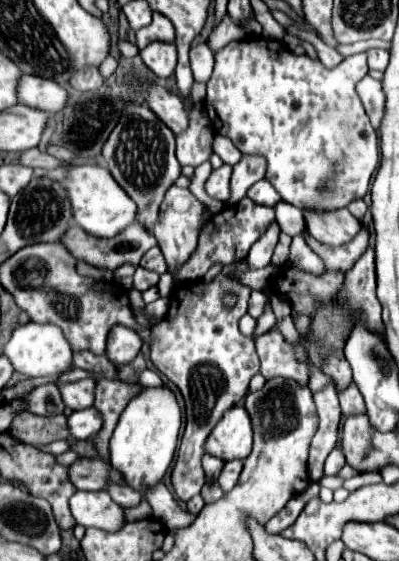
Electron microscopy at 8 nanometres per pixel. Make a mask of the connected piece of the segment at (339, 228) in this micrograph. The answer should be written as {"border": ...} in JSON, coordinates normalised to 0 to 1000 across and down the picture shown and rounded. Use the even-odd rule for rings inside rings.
{"border":[[[870,371],[820,378],[759,374],[759,385],[769,414],[825,439],[865,435],[865,428],[880,428],[905,410],[905,392],[895,392]]]}

